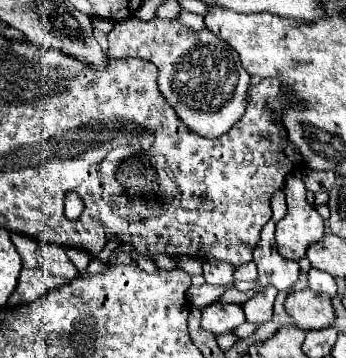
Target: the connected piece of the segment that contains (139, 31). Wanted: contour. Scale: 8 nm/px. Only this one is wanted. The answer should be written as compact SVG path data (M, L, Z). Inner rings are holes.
M130 16L114 22L114 28L108 32L108 42L110 60L136 56L158 66L158 86L164 98L170 106L174 106L182 122L196 134L204 138L218 138L226 134L244 114L250 76L242 68L238 52L222 42L214 32L206 28L194 32L178 20L154 18L144 22Z

